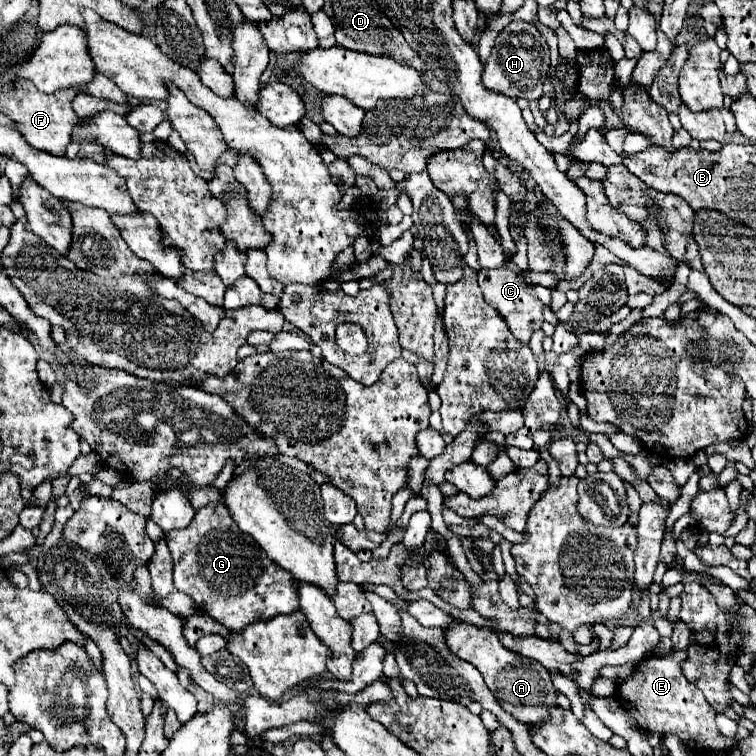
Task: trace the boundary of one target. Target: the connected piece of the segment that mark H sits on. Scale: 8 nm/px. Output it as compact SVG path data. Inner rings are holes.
M512 21L498 37L490 57L484 63L482 85L488 91L496 91L508 97L524 97L528 101L542 97L544 79L550 69L550 53L542 33L524 21Z

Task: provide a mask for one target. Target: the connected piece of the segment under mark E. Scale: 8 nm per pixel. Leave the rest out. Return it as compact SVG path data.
M672 651L666 657L648 657L638 663L636 673L620 683L616 699L628 707L628 713L636 719L638 727L652 735L678 735L690 751L728 751L738 745L736 739L722 737L716 729L716 711L708 705L706 697L692 685L680 671L684 651Z

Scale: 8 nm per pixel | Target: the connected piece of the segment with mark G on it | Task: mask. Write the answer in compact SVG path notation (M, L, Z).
M208 503L202 509L198 509L196 517L186 529L166 533L166 543L174 559L174 587L190 595L200 611L214 617L224 627L232 631L240 631L252 621L272 619L276 615L292 613L298 609L298 589L294 577L288 571L284 571L280 565L276 565L260 549L260 545L252 541L252 537L236 529L232 517L228 517L228 511L224 509L222 503Z

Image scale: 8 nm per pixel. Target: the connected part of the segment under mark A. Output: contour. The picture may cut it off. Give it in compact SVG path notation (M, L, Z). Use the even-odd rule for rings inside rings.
M452 621L444 629L444 637L448 649L462 661L472 663L482 673L492 695L518 721L524 721L528 725L540 725L540 721L548 717L548 709L556 705L556 687L552 685L550 675L538 661L520 657L514 651L506 649L502 641L496 637L496 633L488 627L476 627L464 621Z

